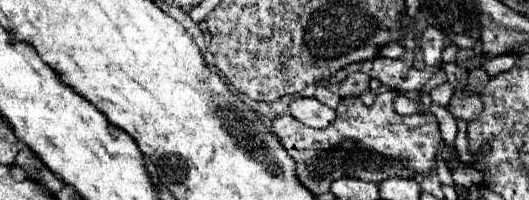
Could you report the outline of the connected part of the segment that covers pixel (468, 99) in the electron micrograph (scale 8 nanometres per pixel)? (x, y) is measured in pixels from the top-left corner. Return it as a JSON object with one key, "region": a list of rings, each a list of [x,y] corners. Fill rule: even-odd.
{"region":[[[454,91],[448,107],[452,117],[456,119],[464,119],[464,121],[474,121],[476,117],[480,117],[482,111],[482,99],[476,93],[470,91]]]}

